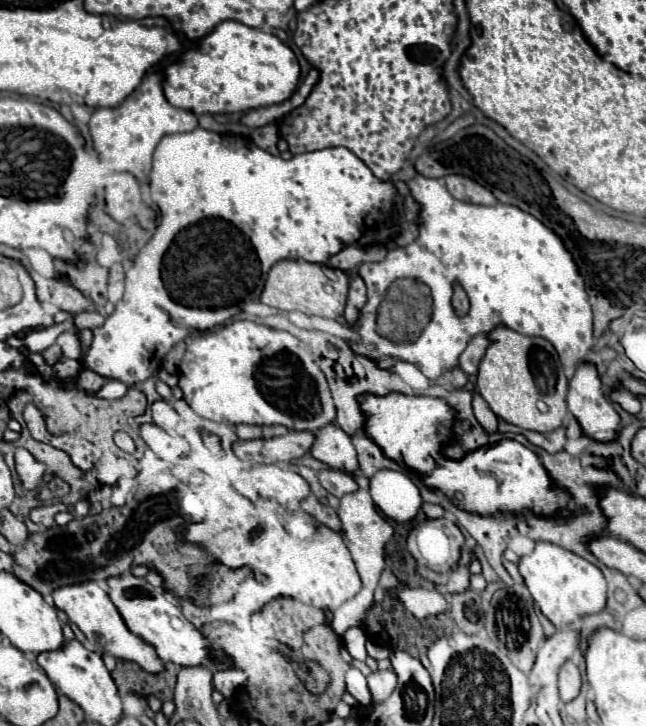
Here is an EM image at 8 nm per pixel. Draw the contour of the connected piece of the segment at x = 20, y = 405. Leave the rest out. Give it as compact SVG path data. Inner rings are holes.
M18 391L12 395L12 399L8 401L8 407L12 411L12 417L24 425L24 417L22 417L22 411L24 411L24 405L26 403L32 403L34 401L34 395L30 391Z

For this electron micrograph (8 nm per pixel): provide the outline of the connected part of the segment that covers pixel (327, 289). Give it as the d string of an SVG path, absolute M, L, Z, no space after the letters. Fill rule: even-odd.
M278 261L266 279L260 301L278 311L302 311L306 315L318 315L328 319L342 317L348 293L348 273L342 269L330 269L328 265L314 265L306 261Z

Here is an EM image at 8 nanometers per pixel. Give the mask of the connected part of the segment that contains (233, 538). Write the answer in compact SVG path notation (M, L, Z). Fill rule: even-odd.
M248 501L242 513L248 513L248 517L232 519L224 525L214 519L204 519L200 523L186 525L182 533L186 543L198 543L198 547L210 551L210 557L216 563L222 563L232 571L248 567L248 575L242 585L244 589L240 589L228 603L236 615L250 617L276 597L292 597L312 609L322 611L322 623L312 625L314 627L325 623L327 610L332 609L331 612L334 612L336 607L358 593L358 573L354 561L348 553L348 547L334 529L318 523L314 531L316 535L312 539L298 541L288 535L278 513L262 511L260 515L260 509L252 501ZM256 573L262 575L264 581L258 581Z

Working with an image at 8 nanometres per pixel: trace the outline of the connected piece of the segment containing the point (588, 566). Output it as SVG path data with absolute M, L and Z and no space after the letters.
M536 543L532 555L520 557L518 571L542 615L556 627L592 613L600 613L606 607L606 579L602 571L584 557L554 543Z

